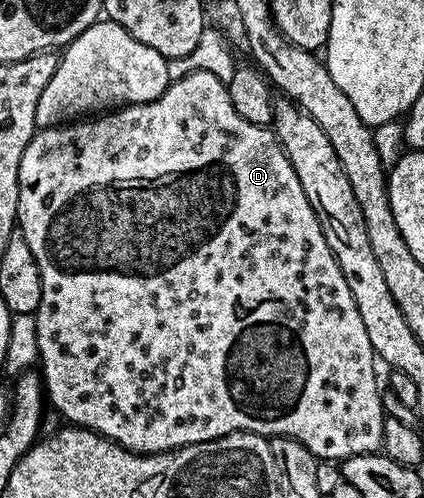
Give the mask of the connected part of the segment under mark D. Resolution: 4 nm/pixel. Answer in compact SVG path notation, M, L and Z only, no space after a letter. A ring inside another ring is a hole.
M205 72L187 73L186 76L172 81L159 98L146 104L131 104L128 108L118 108L111 112L94 115L92 118L82 118L76 122L62 124L56 128L38 128L31 142L27 142L27 150L23 150L23 158L19 158L19 202L17 203L17 224L23 238L27 238L27 246L31 246L31 254L35 254L35 262L39 262L39 274L43 278L43 298L39 298L36 310L39 370L43 375L43 386L47 391L50 405L57 407L61 416L66 416L70 425L78 428L90 428L116 444L122 444L127 450L148 454L151 452L169 452L173 448L182 448L188 444L198 444L226 436L232 432L253 432L256 436L272 438L289 436L297 440L318 461L332 460L340 462L352 456L367 456L376 453L383 438L383 422L385 407L381 404L382 389L377 388L377 368L375 353L371 346L371 338L367 338L367 329L363 326L363 318L359 314L359 306L355 306L355 298L351 298L351 289L347 286L347 278L343 278L343 270L339 270L339 262L327 246L327 238L323 234L323 226L300 185L299 178L288 160L288 154L277 141L277 133L272 127L263 124L252 124L233 106L229 86Z

